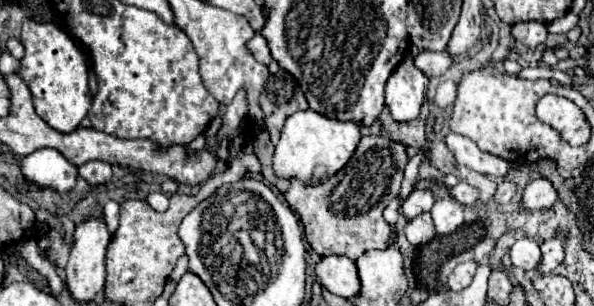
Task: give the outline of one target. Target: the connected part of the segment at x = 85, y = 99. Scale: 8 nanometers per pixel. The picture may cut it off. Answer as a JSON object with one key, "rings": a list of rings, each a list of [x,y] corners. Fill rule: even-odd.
{"rings":[[[26,20],[22,24],[20,42],[24,44],[26,54],[20,60],[18,74],[32,92],[36,114],[58,132],[68,134],[76,130],[92,106],[92,96],[88,90],[86,60],[78,50],[74,38],[70,38],[66,30],[52,22]]]}

